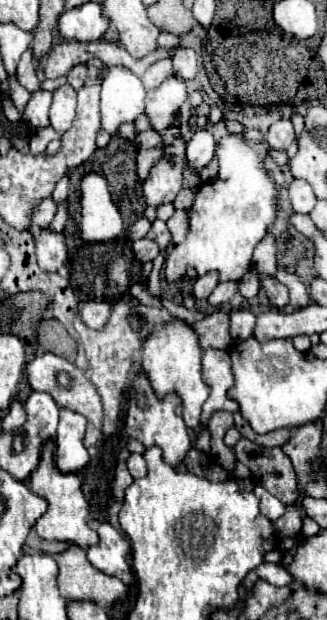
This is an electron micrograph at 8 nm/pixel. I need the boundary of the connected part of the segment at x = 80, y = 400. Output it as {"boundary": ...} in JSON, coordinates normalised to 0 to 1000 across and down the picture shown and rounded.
{"boundary":[[[131,569],[83,589],[83,611],[89,611],[89,621],[101,631],[138,631],[168,644],[168,650],[180,656],[260,669],[266,673],[266,702],[260,702],[254,715],[260,715],[260,721],[278,721],[297,715],[297,708],[309,705],[309,689],[315,689],[315,650],[309,650],[297,627],[284,624],[284,618],[272,618],[272,611],[260,608],[260,602],[248,595],[235,595],[205,579],[187,579],[180,573]]]}

